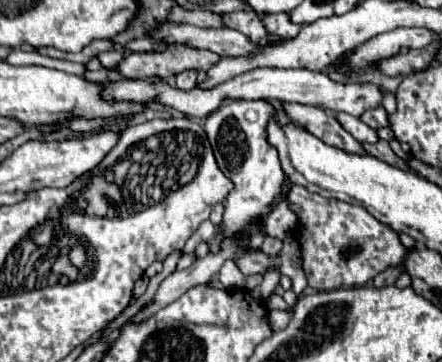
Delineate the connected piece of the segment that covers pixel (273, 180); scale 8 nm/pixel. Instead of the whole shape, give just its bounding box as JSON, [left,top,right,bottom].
[206,100,284,252]

